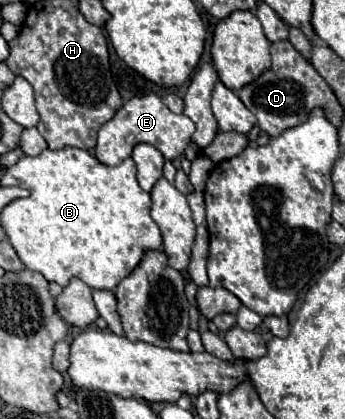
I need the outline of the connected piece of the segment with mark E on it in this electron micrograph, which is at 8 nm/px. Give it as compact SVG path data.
M149 93L143 97L129 99L113 115L113 119L109 119L107 123L101 125L101 129L97 133L94 153L95 157L105 165L119 165L123 159L131 157L131 151L137 143L149 143L149 145L157 147L165 159L175 159L187 149L193 131L195 131L195 125L191 123L191 119L187 119L185 115L177 115L177 113L169 111L163 105L161 96Z

